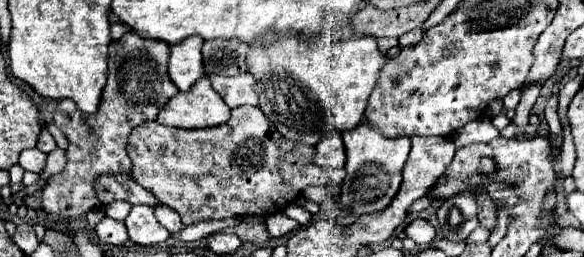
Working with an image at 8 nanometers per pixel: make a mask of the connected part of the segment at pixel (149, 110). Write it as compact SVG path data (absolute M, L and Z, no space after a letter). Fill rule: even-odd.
M127 31L121 39L109 45L109 69L107 85L97 113L85 115L69 99L61 99L53 121L69 139L67 147L67 167L63 173L51 177L43 187L41 209L47 215L57 217L85 217L93 207L101 207L95 193L95 181L99 175L129 175L133 171L131 159L125 153L129 133L145 123L157 119L157 113L165 107L177 87L169 81L169 47L165 41L149 41L149 37L137 37L137 33Z

